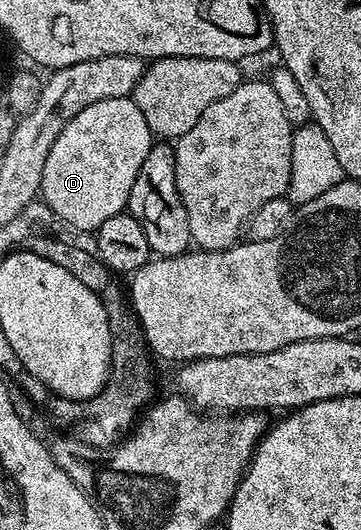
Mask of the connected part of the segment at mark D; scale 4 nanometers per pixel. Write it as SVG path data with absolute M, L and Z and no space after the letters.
M131 97L90 103L90 107L86 107L86 111L78 111L78 115L62 127L58 139L54 139L50 155L46 155L46 167L42 167L39 196L73 230L95 234L106 219L114 219L114 215L127 210L130 187L134 187L134 179L138 179L138 170L142 168L146 155L150 155L153 144L154 134Z

